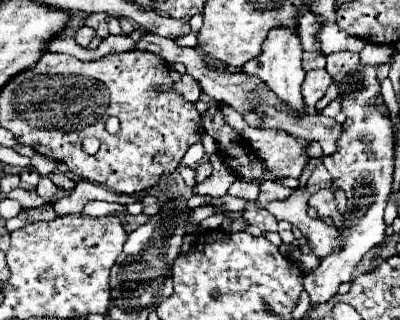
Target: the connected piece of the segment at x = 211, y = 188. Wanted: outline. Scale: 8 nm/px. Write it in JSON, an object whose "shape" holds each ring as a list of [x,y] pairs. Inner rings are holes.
{"shape":[[[213,153],[209,157],[211,165],[213,165],[213,173],[203,183],[197,183],[193,187],[195,195],[213,195],[213,197],[221,197],[227,193],[229,185],[235,181],[235,175],[229,171],[229,167],[225,165],[223,157],[219,153]]]}

